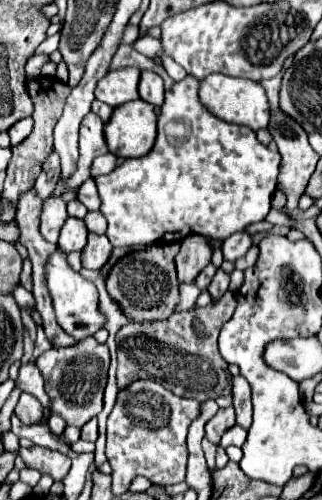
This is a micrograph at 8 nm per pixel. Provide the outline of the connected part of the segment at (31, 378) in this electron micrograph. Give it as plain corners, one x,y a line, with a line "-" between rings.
26,363
26,365
20,367
20,375
18,375
18,379
16,379
16,387
20,387
22,391
32,393
34,397
38,397
38,401
40,401
44,407
50,405
50,399
48,399
48,395
46,395
46,391
44,391
44,379
42,379
42,375
40,375
40,371
36,369
34,363

